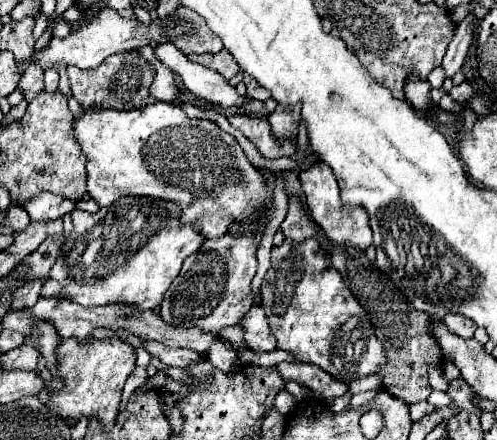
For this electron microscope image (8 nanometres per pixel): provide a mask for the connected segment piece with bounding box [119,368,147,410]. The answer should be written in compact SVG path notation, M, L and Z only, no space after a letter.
M135 368L133 370L133 374L127 378L127 382L125 382L125 388L123 388L123 400L121 400L121 410L125 410L127 408L127 404L129 404L129 398L133 396L133 392L141 386L141 384L145 384L147 382L147 374L145 374L145 368Z

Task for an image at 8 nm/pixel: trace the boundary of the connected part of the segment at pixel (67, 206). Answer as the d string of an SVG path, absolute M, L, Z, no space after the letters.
M41 192L37 194L37 198L25 202L23 208L29 212L31 220L55 220L69 214L75 208L75 202L69 198L61 198L57 194Z

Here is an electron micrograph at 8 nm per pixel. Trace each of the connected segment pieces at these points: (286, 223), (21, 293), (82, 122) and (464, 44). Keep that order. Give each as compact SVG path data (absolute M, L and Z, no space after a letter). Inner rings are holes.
M297 196L289 198L289 212L281 224L281 230L285 238L291 238L293 242L303 242L307 238L319 236L319 226L307 216L307 212L303 210L301 198Z
M37 280L15 290L13 298L11 298L11 310L31 308L39 300L39 290L41 290L41 282L37 282Z
M155 102L137 110L119 112L99 106L85 108L73 120L73 134L87 158L87 192L99 206L109 206L121 196L151 196L173 200L183 206L181 222L195 224L205 238L217 238L227 232L229 222L251 222L259 218L261 208L269 202L269 192L261 172L247 160L237 140L219 130L215 122L191 120L177 104ZM211 196L211 212L205 212L201 200Z
M469 14L469 16L457 26L455 36L453 36L453 40L449 42L447 54L445 54L443 64L441 64L441 66L445 68L445 74L447 74L449 78L453 78L453 76L461 70L461 66L463 66L463 62L465 62L467 50L469 50L469 46L471 46L471 42L473 42L473 26L475 26L475 22L477 22L477 16L475 16L475 14Z

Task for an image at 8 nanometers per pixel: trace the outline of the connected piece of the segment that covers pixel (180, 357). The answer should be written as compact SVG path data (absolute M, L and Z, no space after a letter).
M141 338L143 340L143 348L153 356L159 358L163 364L167 366L177 366L177 368L185 368L191 362L197 362L201 356L193 350L187 348L169 348L169 346L161 346L161 342L149 342L149 338Z

